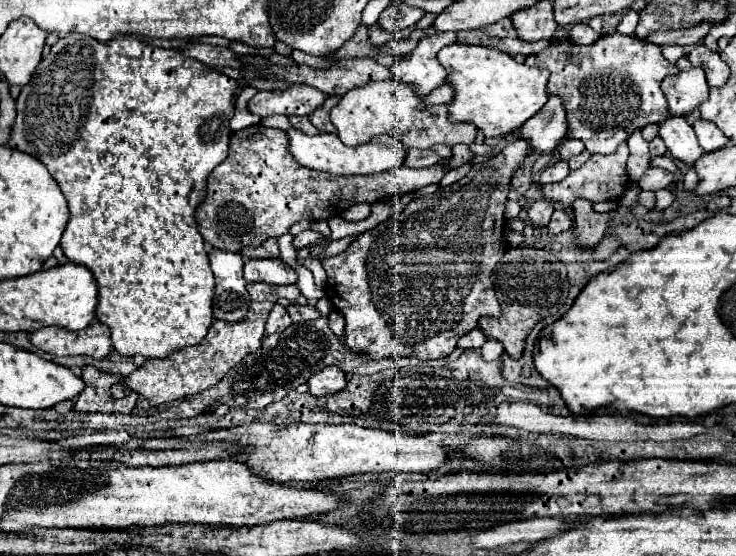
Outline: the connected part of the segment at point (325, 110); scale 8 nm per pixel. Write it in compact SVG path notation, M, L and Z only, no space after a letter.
M329 96L319 108L315 108L315 110L309 114L311 124L317 126L321 132L335 132L335 126L333 126L331 120L329 120L329 110L331 110L335 104L339 104L339 100L341 100L341 98L337 98L337 96Z

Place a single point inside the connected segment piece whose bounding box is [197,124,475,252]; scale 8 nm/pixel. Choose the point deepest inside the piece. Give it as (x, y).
(258, 192)

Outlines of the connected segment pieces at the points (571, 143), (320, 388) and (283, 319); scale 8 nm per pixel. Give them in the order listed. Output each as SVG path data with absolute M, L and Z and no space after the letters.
M567 140L561 148L559 148L559 154L561 154L561 160L569 160L571 156L577 156L583 152L583 142L579 140Z
M337 366L323 368L321 372L313 374L307 384L309 384L309 392L311 392L313 396L335 394L335 392L341 392L341 390L347 386L345 374L343 374Z
M275 304L269 318L267 318L267 326L265 326L265 332L267 334L277 334L281 330L285 330L287 326L291 324L291 318L287 314L287 310L281 306L281 304Z

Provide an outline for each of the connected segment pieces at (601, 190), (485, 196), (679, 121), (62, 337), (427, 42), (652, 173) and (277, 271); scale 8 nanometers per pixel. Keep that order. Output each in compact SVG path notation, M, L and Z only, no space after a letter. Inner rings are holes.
M621 144L617 148L615 154L611 156L603 156L603 154L593 154L579 170L571 170L569 176L557 184L545 184L541 186L543 194L547 200L559 202L565 208L571 208L571 204L577 198L587 198L591 202L607 202L607 200L619 200L619 196L625 192L625 188L629 186L629 176L627 176L627 168L625 162L629 158L629 148L627 144Z
M527 140L509 142L499 156L473 164L463 180L439 188L435 198L411 200L405 210L357 236L345 252L321 260L329 286L325 292L335 310L345 318L343 342L351 352L367 360L403 358L409 354L421 360L447 358L455 350L457 340L479 324L479 318L497 318L501 314L489 276L507 252L503 208L509 194L509 180L527 154ZM401 334L409 334L407 340L403 340Z
M683 116L677 118L667 118L665 122L659 124L659 136L663 138L667 150L671 156L687 166L693 166L697 158L701 158L703 148L697 144L693 128L687 124Z
M93 324L85 330L69 332L63 328L41 328L31 334L33 346L55 356L91 356L103 360L111 352L109 328L105 324Z
M441 32L433 36L425 36L419 40L417 48L405 56L399 56L397 62L391 66L393 80L399 88L413 86L417 96L427 96L431 90L439 88L447 80L445 68L441 68L437 60L437 52L443 46L457 44L457 34Z
M647 168L647 172L639 178L639 186L641 186L641 190L653 190L653 192L657 192L657 190L663 190L663 188L667 188L669 184L673 182L673 174L671 172L667 172L667 170L663 170L663 168Z
M247 260L245 262L245 280L247 282L265 282L273 286L295 284L297 274L283 260Z

